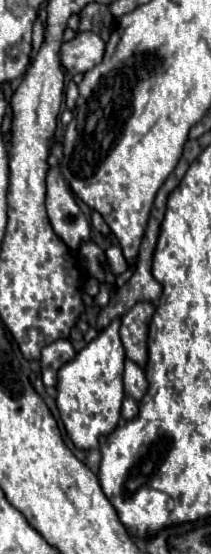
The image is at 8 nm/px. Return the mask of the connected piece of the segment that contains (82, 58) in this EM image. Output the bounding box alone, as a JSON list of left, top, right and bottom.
[60,31,106,73]

